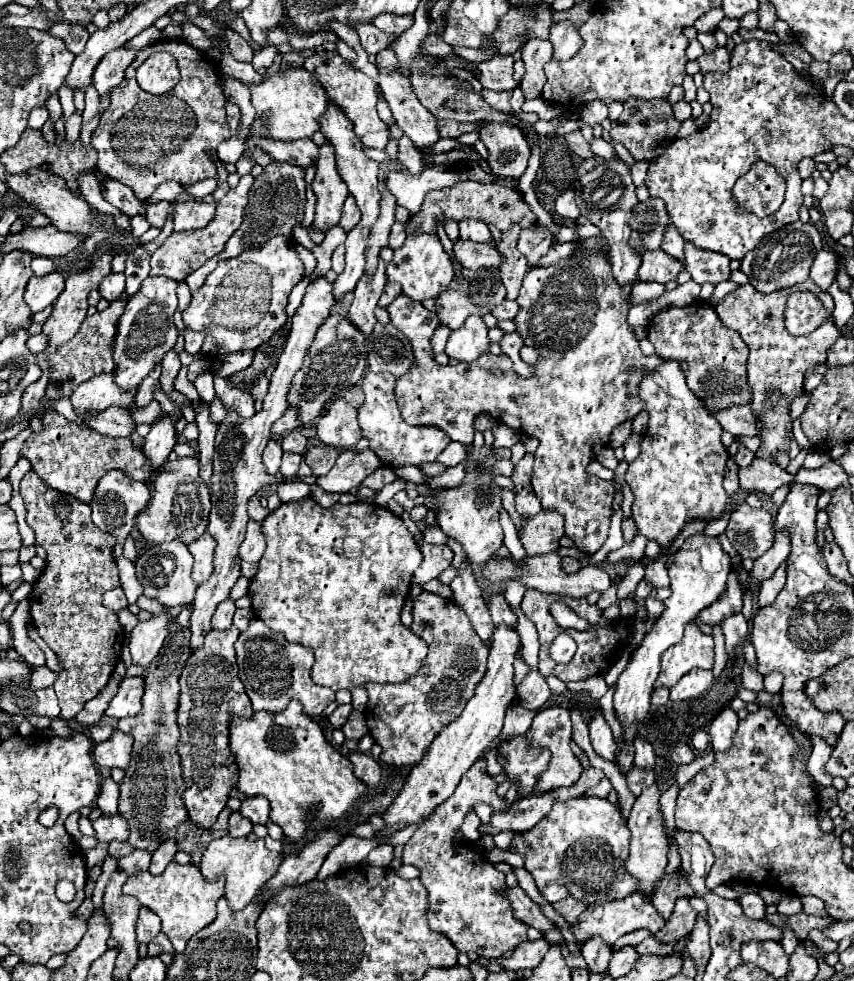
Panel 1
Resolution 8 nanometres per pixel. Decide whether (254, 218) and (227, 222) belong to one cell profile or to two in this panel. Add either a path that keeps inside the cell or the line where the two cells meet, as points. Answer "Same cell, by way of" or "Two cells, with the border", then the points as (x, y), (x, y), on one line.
Two cells, with the border (210, 258), (222, 252), (233, 232), (240, 228), (241, 222), (244, 220), (245, 206), (248, 204), (248, 193), (252, 188), (254, 179)

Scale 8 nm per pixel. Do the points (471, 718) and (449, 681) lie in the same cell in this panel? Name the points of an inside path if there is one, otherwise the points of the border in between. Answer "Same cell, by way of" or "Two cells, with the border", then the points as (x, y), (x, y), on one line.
Two cells, with the border (445, 728), (446, 725), (451, 724), (451, 722), (454, 722), (461, 716), (462, 709), (465, 709), (470, 697), (474, 696), (474, 689), (481, 680)

